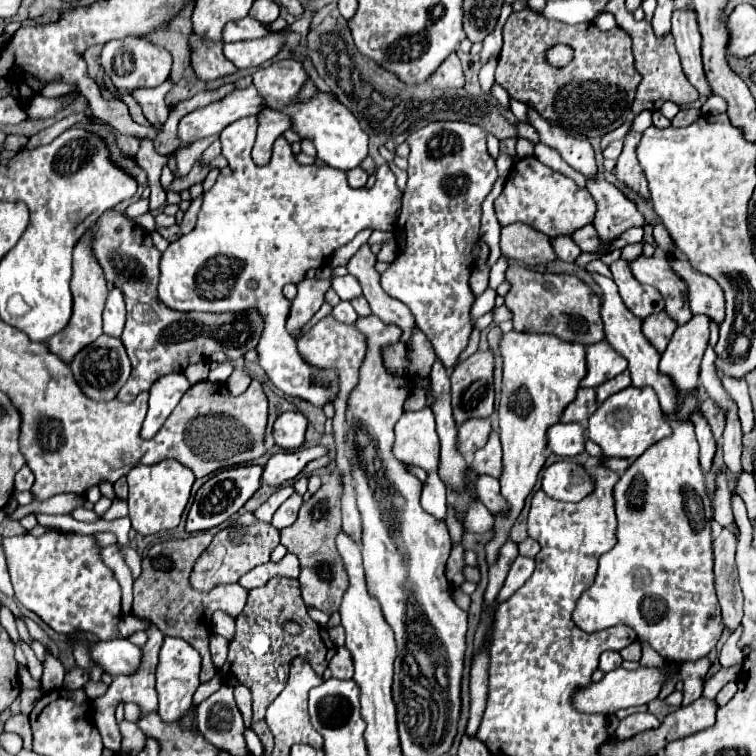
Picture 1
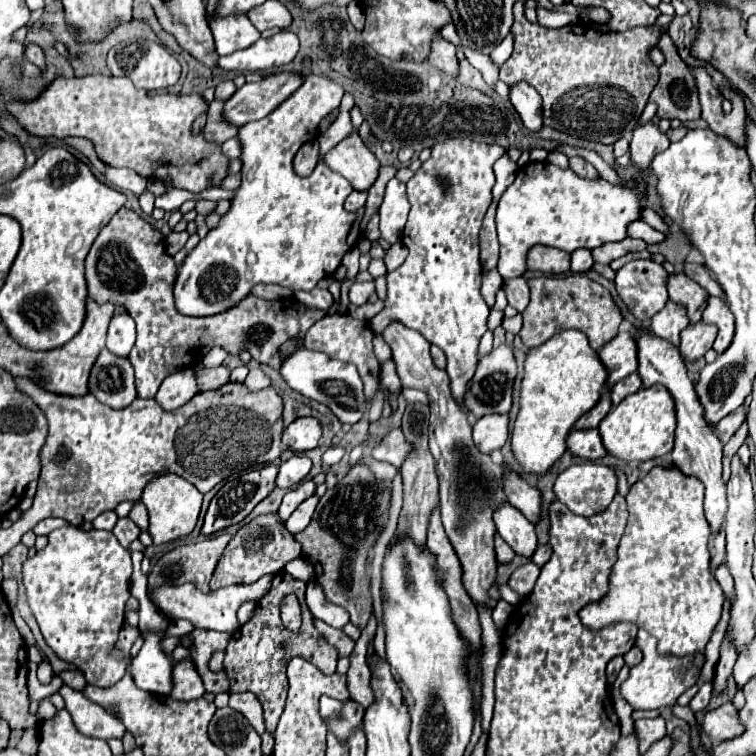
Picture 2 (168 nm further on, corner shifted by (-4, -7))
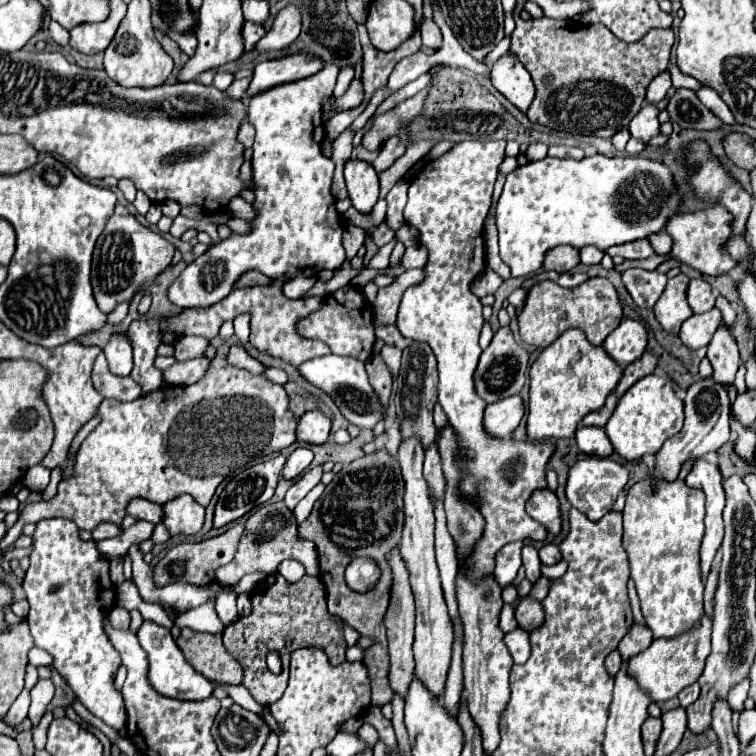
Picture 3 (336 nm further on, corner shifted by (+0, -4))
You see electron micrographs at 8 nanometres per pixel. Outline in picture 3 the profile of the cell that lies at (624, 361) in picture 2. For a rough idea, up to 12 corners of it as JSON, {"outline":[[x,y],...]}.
{"outline":[[623,318],[603,342],[605,352],[621,366],[643,356],[647,330]]}

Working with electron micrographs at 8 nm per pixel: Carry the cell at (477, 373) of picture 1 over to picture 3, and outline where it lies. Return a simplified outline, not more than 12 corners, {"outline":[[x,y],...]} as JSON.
{"outline":[[499,328],[479,358],[475,392],[487,404],[519,394],[529,354]]}

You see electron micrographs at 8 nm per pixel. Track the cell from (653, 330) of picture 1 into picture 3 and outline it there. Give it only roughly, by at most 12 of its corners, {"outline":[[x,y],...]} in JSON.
{"outline":[[669,278],[653,308],[663,330],[677,334],[693,314],[685,298],[689,278]]}

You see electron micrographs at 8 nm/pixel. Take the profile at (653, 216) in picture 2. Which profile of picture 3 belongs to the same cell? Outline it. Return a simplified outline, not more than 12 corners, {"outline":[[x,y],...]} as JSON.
{"outline":[[723,206],[671,216],[671,256],[703,274],[729,272]]}

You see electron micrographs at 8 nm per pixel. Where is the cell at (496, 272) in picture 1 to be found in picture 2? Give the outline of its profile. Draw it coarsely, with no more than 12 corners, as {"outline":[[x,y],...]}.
{"outline":[[527,163],[499,199],[503,279],[533,245],[623,241],[647,183]]}

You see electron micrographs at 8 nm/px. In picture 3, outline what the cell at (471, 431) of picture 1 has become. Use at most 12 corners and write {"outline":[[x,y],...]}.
{"outline":[[519,396],[485,408],[483,426],[493,438],[507,440],[523,418]]}

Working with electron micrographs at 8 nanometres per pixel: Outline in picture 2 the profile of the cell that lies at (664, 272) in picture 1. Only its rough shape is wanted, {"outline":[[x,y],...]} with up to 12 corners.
{"outline":[[681,271],[669,275],[669,299],[685,305],[691,323],[707,307],[707,291]]}

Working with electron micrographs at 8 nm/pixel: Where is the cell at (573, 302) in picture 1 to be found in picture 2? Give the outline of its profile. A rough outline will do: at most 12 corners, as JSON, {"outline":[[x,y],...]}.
{"outline":[[585,275],[529,281],[519,333],[539,347],[579,329],[599,351],[623,321]]}

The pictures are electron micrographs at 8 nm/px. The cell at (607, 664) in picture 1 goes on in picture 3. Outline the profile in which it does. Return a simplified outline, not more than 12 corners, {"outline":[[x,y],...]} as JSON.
{"outline":[[617,650],[607,656],[605,668],[611,676],[621,668],[621,654]]}

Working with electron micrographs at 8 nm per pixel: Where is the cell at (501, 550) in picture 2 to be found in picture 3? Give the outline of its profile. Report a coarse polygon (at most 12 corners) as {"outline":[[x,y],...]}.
{"outline":[[509,542],[495,556],[501,588],[521,568],[523,542]]}

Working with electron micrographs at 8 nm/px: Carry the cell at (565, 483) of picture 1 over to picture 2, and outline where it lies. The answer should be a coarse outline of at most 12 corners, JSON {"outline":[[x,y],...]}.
{"outline":[[571,465],[555,481],[573,513],[603,513],[617,493],[613,467]]}

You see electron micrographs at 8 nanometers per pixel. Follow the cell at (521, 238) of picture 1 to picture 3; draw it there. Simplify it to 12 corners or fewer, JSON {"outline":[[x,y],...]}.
{"outline":[[571,246],[547,250],[543,270],[569,272],[579,264]]}

